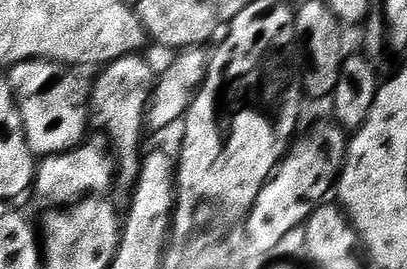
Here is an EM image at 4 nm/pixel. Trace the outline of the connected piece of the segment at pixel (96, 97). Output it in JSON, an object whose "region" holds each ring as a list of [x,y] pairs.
{"region":[[[138,52],[108,63],[98,73],[102,74],[98,76],[97,83],[92,83],[91,86],[92,125],[109,134],[108,145],[115,159],[115,178],[126,188],[136,186],[137,178],[141,174],[141,137],[147,134],[147,111],[155,85],[155,70],[153,74],[153,66],[145,56],[144,53]]]}

